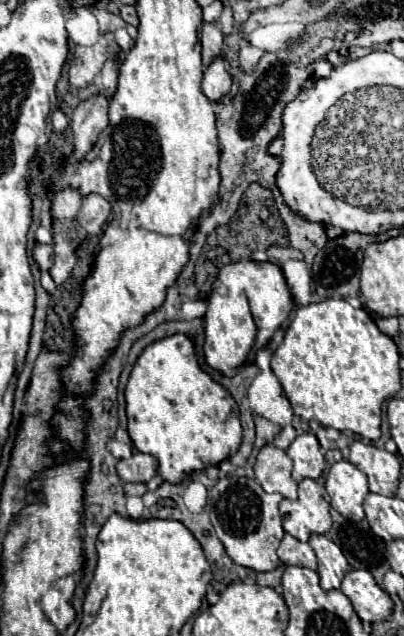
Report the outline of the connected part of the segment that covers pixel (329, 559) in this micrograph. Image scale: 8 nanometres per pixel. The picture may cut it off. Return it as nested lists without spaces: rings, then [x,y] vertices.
[[[313,535],[309,539],[309,545],[313,547],[317,559],[319,559],[319,577],[323,589],[339,589],[343,577],[351,569],[343,551],[325,535]]]

